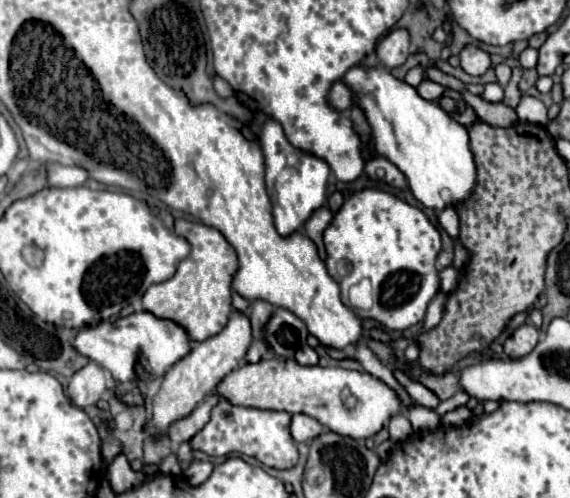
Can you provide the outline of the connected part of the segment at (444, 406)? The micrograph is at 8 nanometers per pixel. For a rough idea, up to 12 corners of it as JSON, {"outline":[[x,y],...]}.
{"outline":[[459,391],[441,402],[435,411],[442,417],[448,411],[467,404],[470,396]]}

